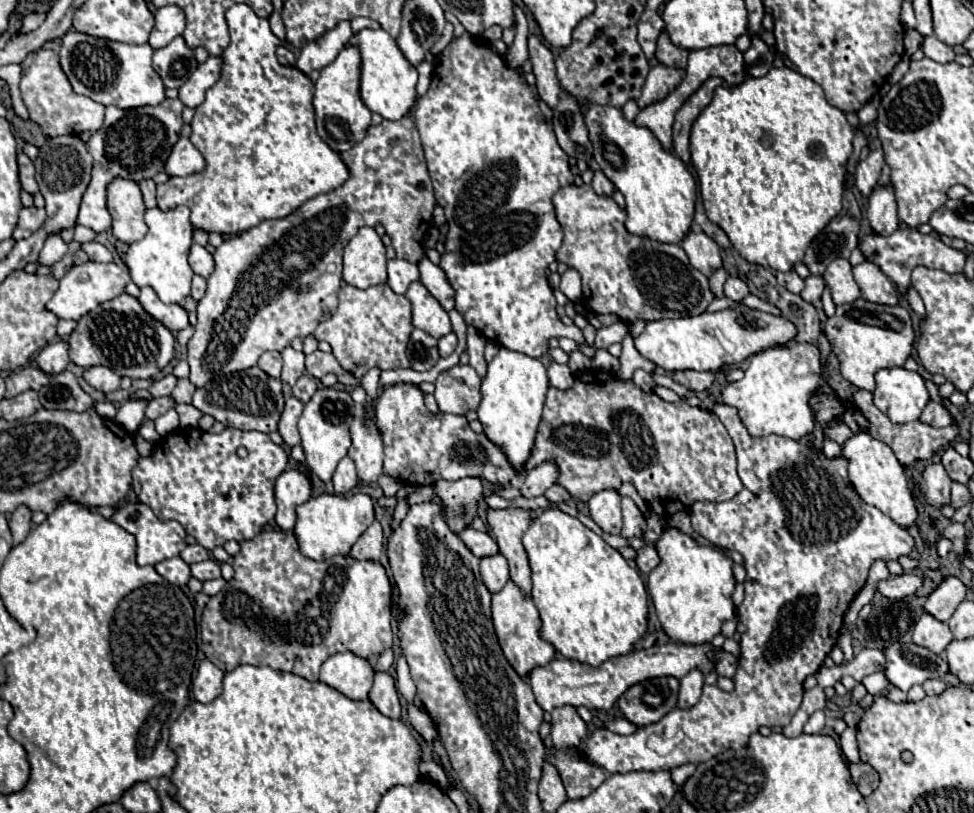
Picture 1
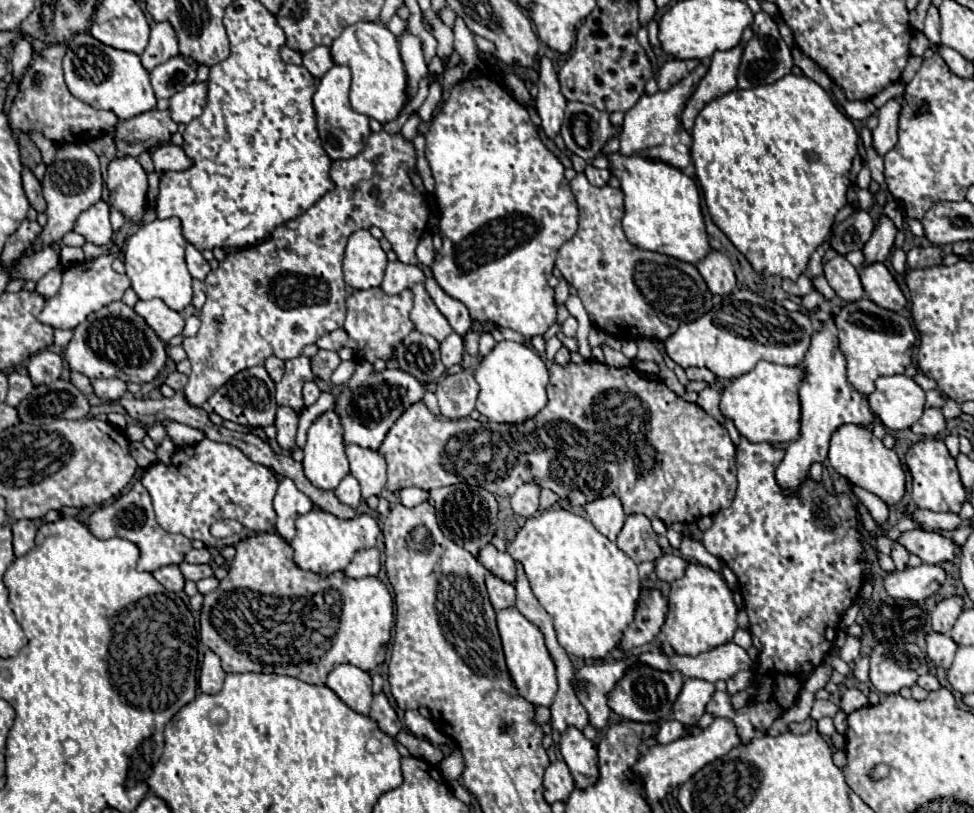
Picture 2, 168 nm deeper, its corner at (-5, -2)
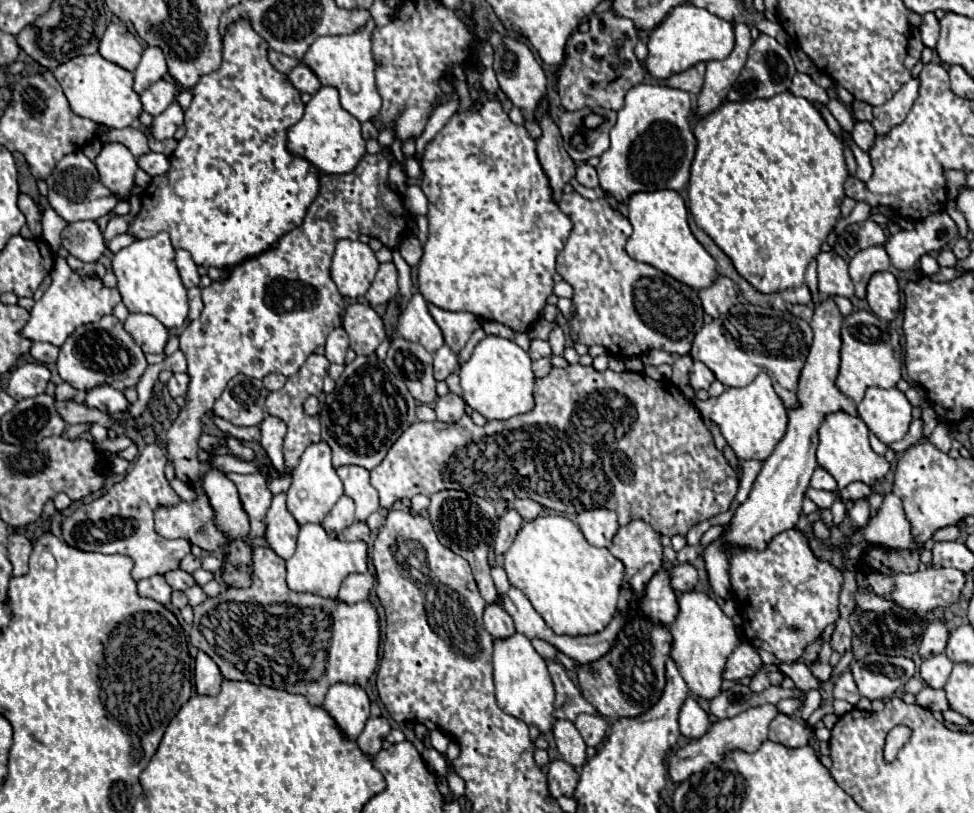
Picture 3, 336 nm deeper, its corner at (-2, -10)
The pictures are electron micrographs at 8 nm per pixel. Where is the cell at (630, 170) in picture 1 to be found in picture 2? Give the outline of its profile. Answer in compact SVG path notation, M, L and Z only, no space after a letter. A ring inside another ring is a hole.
M615 152L609 156L609 162L625 194L623 230L627 240L641 250L653 250L689 264L699 264L711 248L707 242L701 198L695 182L679 168L663 162L649 162L639 156L625 158Z

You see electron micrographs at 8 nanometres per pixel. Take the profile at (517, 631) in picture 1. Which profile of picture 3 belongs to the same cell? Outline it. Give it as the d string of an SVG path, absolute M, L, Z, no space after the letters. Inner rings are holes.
M520 632L508 636L508 640L494 640L494 684L498 706L506 714L524 720L526 724L534 724L542 734L552 730L554 686L544 660Z

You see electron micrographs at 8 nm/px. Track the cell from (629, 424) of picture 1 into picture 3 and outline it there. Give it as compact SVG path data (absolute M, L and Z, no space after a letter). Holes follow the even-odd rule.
M572 364L568 368L552 368L548 376L538 378L536 380L536 388L534 388L534 398L536 398L536 406L534 410L514 416L512 420L492 420L486 422L484 426L476 426L468 416L462 418L462 426L460 424L444 424L444 422L420 422L416 420L412 426L408 426L408 430L404 430L404 434L392 444L392 448L388 450L386 458L372 470L372 486L378 490L380 494L380 506L390 508L396 500L402 498L412 498L416 494L422 496L432 496L436 492L442 490L464 490L468 494L476 494L482 498L490 498L490 500L516 500L516 498L534 498L538 500L542 506L558 510L558 512L566 512L566 514L580 514L582 510L586 510L586 504L592 502L592 508L610 508L618 514L618 522L624 526L632 520L644 520L648 522L656 532L660 534L682 534L686 536L688 530L704 520L712 520L718 514L730 510L730 504L738 492L738 478L734 468L728 464L728 460L724 458L724 454L716 448L714 438L710 434L710 430L706 428L706 424L702 422L700 412L694 408L694 404L690 400L686 400L678 388L674 388L672 382L656 382L652 378L648 378L642 372L612 372L612 370L604 370L598 372L594 370L594 366L582 366L582 364Z

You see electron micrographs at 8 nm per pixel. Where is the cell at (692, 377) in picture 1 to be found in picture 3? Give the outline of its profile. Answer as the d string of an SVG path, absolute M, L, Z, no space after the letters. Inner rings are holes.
M694 362L694 366L690 368L690 386L694 390L708 390L708 386L714 382L714 374L702 364L702 362Z

